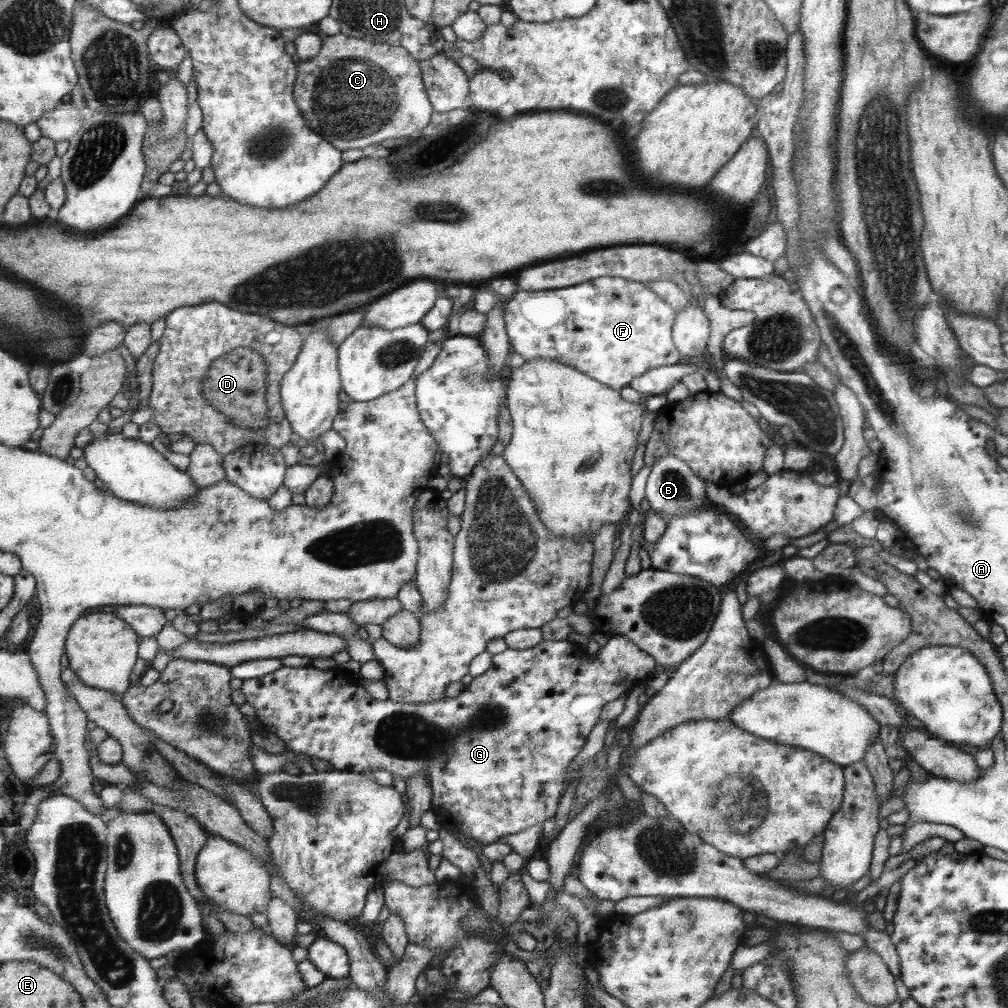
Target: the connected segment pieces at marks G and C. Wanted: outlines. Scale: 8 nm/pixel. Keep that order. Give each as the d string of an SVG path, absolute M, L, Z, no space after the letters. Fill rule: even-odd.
M613 635L607 640L605 646L593 655L587 653L583 646L578 646L575 642L568 642L565 639L542 641L531 649L521 651L506 649L503 653L491 656L491 665L488 671L473 677L472 681L465 686L459 696L455 696L455 698L445 697L442 701L431 702L430 705L393 702L393 700L389 699L373 700L367 694L367 690L363 689L361 677L368 680L375 680L380 677L379 666L374 659L361 665L358 674L353 674L351 670L343 670L341 668L317 670L312 665L300 668L284 666L284 668L267 674L267 676L245 680L241 686L241 691L246 696L247 703L255 709L256 722L259 727L271 734L275 734L275 736L284 741L286 750L306 754L310 757L315 756L319 760L328 762L333 770L345 773L362 774L364 771L373 772L381 769L389 772L391 777L401 778L402 781L406 782L411 775L421 771L425 774L426 779L430 780L432 789L430 810L439 816L441 826L450 833L461 832L461 834L469 834L470 838L481 841L483 845L486 845L497 841L502 836L507 836L507 834L515 834L530 826L542 824L544 820L554 816L560 796L564 790L564 778L566 778L567 770L571 762L574 762L574 758L581 752L587 737L590 736L590 730L598 722L599 712L601 712L603 706L607 702L617 701L619 698L629 694L635 684L650 676L657 668L657 664L651 655L639 650L625 636L619 635L616 637Z
M336 34L323 38L319 52L308 61L298 65L298 81L295 85L295 98L303 111L303 118L309 123L311 130L319 130L323 138L327 138L338 150L363 148L377 145L381 140L361 142L359 138L367 138L375 134L375 130L393 128L393 138L405 138L409 132L423 131L429 124L429 116L433 107L427 102L427 89L422 82L421 67L408 50L387 43L370 43L369 41Z

